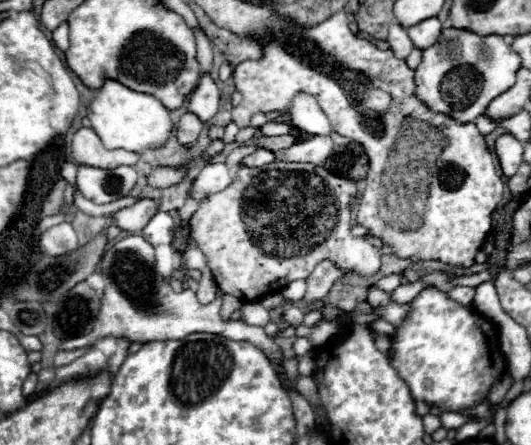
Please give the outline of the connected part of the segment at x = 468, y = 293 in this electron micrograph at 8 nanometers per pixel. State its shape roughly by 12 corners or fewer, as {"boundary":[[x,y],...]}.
{"boundary":[[456,286],[450,296],[460,304],[472,304],[474,288]]}

